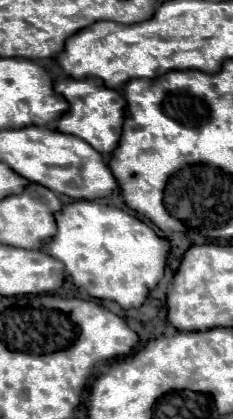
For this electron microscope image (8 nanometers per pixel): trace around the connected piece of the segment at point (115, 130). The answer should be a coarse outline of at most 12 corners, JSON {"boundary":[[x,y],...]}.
{"boundary":[[60,77],[70,103],[56,129],[116,149],[126,99],[100,79]]}

